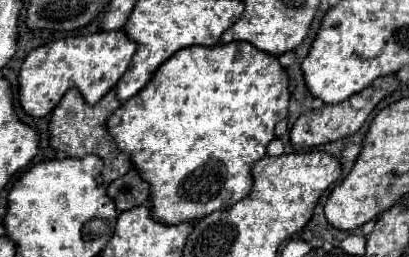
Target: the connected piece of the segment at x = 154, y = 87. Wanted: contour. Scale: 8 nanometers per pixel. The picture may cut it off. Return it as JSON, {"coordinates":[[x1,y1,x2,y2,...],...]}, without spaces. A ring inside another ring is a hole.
{"coordinates":[[229,42,229,44,217,44,213,48,207,46,189,46,179,50,173,58,169,58,169,62,161,64,157,74,153,76,153,80,149,82,149,86,145,86,145,90,141,90,137,96,133,96,131,100,127,100,123,104,123,108,117,108,111,116,109,116,109,132,115,138,117,146,125,152,131,154,131,160,135,164,135,168,141,170,141,178,151,182,151,190,153,190,153,198,151,198,151,208,155,218,161,218,161,222,169,222,169,224,177,224,177,222,197,222,203,216,221,210,221,208,229,208,235,202,239,202,241,198,249,196,251,188,253,188,253,164,257,160,261,160,267,154,267,146,269,142,275,138,275,126,287,118,287,106,289,106,289,74,287,70,281,66,279,58,275,54,265,54,261,50,257,50,255,46,251,46,249,42]]}

